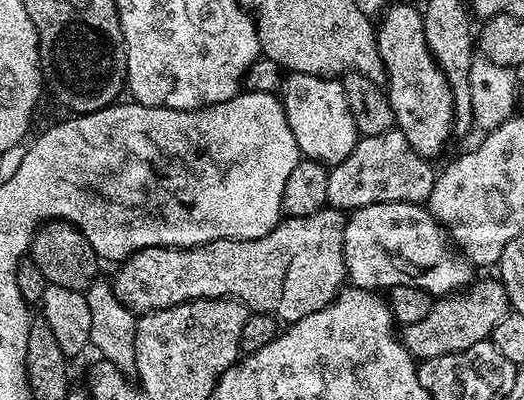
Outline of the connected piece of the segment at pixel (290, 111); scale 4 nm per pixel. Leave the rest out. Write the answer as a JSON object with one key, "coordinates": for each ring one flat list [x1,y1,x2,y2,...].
{"coordinates":[[289,73,283,79,282,101,290,132,294,132,294,140,303,157,323,162,331,168,354,152,358,135,354,116,350,116,350,104,346,104,343,81,319,78,313,74]]}

